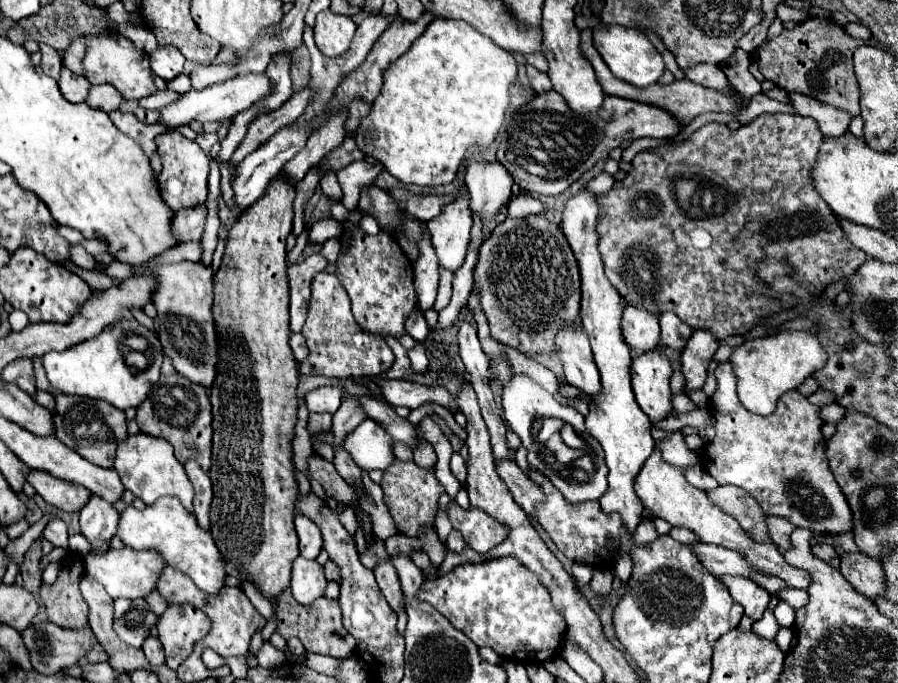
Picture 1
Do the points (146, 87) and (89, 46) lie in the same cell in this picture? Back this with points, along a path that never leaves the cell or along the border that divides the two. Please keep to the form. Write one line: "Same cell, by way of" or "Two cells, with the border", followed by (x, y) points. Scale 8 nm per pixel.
Same cell, by way of (121, 64)

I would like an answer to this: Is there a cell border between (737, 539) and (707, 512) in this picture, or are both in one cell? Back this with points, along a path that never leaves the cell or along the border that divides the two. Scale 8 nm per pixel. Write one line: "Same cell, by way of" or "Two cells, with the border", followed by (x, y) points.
Same cell, by way of (720, 530)

